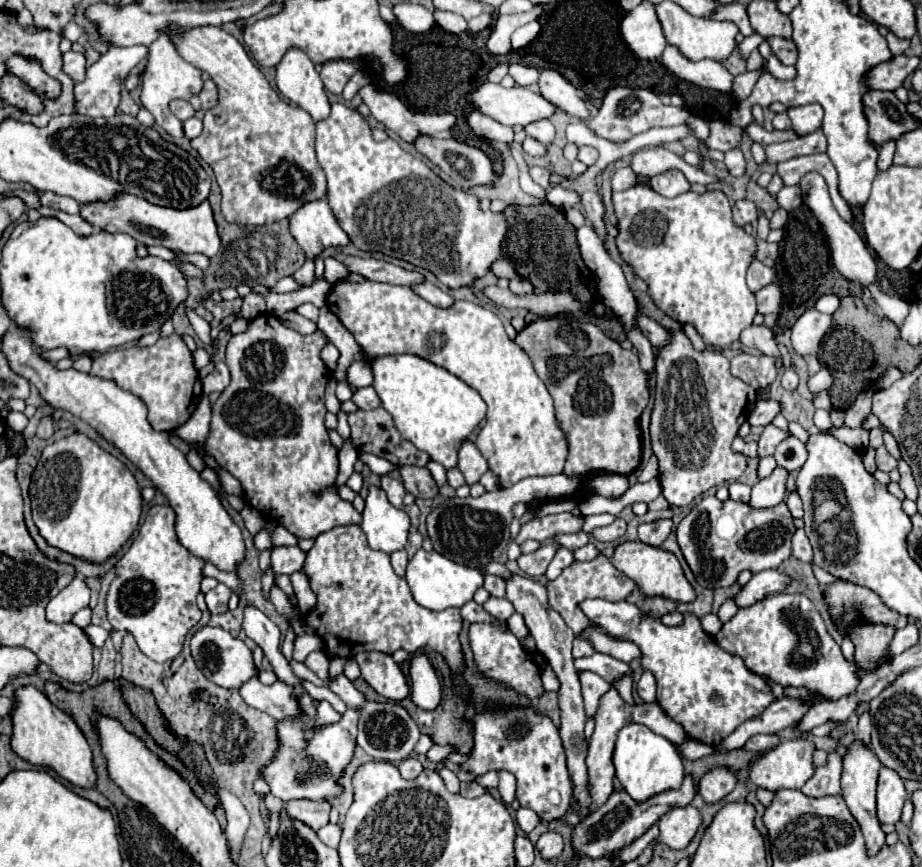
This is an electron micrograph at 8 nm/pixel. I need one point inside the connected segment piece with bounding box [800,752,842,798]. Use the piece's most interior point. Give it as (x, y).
(826, 781)

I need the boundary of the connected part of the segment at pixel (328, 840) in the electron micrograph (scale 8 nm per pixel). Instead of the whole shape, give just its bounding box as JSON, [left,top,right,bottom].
[316,824,342,848]

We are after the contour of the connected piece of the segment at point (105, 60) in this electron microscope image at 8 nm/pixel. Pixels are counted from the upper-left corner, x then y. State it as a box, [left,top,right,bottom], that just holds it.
[74,46,148,116]

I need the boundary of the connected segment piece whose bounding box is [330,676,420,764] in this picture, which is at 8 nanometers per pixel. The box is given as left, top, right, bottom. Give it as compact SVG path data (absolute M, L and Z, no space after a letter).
M346 676L336 678L330 688L332 688L332 692L336 692L346 702L348 708L356 708L360 712L356 742L366 754L370 754L374 760L384 760L384 762L392 762L392 764L396 764L396 762L400 762L412 754L412 750L420 738L420 728L400 704L368 702L366 696L362 692L358 692Z

